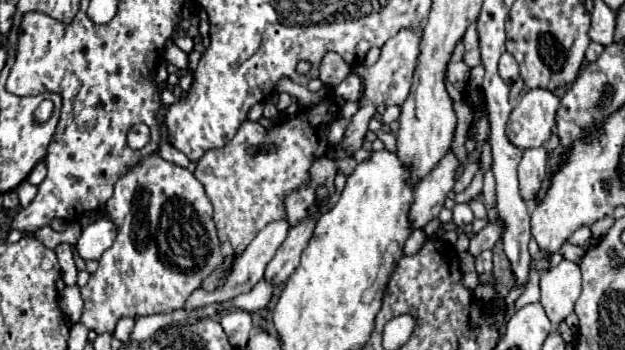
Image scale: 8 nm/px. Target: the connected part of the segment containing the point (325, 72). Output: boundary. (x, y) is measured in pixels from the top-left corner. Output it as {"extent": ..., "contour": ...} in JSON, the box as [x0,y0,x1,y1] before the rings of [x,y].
{"extent":[320,52,350,88],"contour":[[[328,52],[324,56],[320,66],[320,80],[324,86],[336,88],[348,74],[350,74],[350,66],[336,52]]]}

